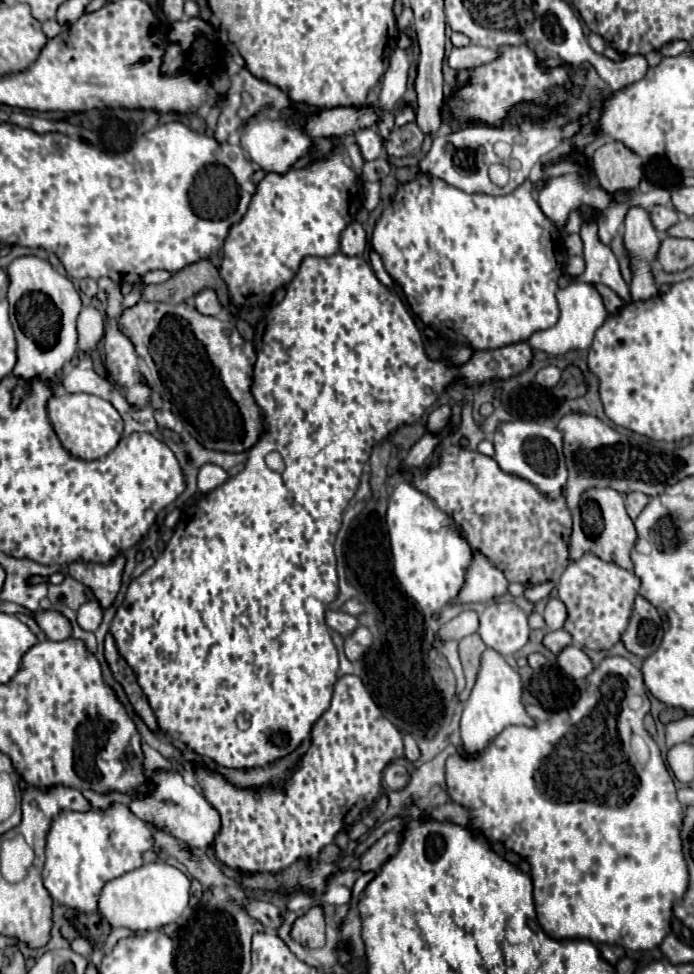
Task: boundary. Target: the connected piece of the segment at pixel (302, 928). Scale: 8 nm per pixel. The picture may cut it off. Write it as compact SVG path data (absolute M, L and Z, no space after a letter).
M312 906L306 914L296 918L290 936L310 948L320 948L324 944L324 908Z

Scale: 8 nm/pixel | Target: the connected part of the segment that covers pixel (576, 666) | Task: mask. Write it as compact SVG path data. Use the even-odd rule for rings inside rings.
M566 646L558 656L556 662L560 664L560 668L574 680L580 680L584 676L588 676L588 672L592 672L592 662L590 658L582 652L580 646Z

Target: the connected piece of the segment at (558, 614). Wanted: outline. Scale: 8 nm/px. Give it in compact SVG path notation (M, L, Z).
M550 598L546 608L544 608L544 620L546 620L546 628L548 630L560 630L564 626L566 620L566 606L562 600L558 598Z

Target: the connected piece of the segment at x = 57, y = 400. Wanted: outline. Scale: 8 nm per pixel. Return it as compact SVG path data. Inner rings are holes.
M60 394L48 400L48 416L62 446L76 458L96 460L106 456L120 440L124 424L116 408L92 394Z

